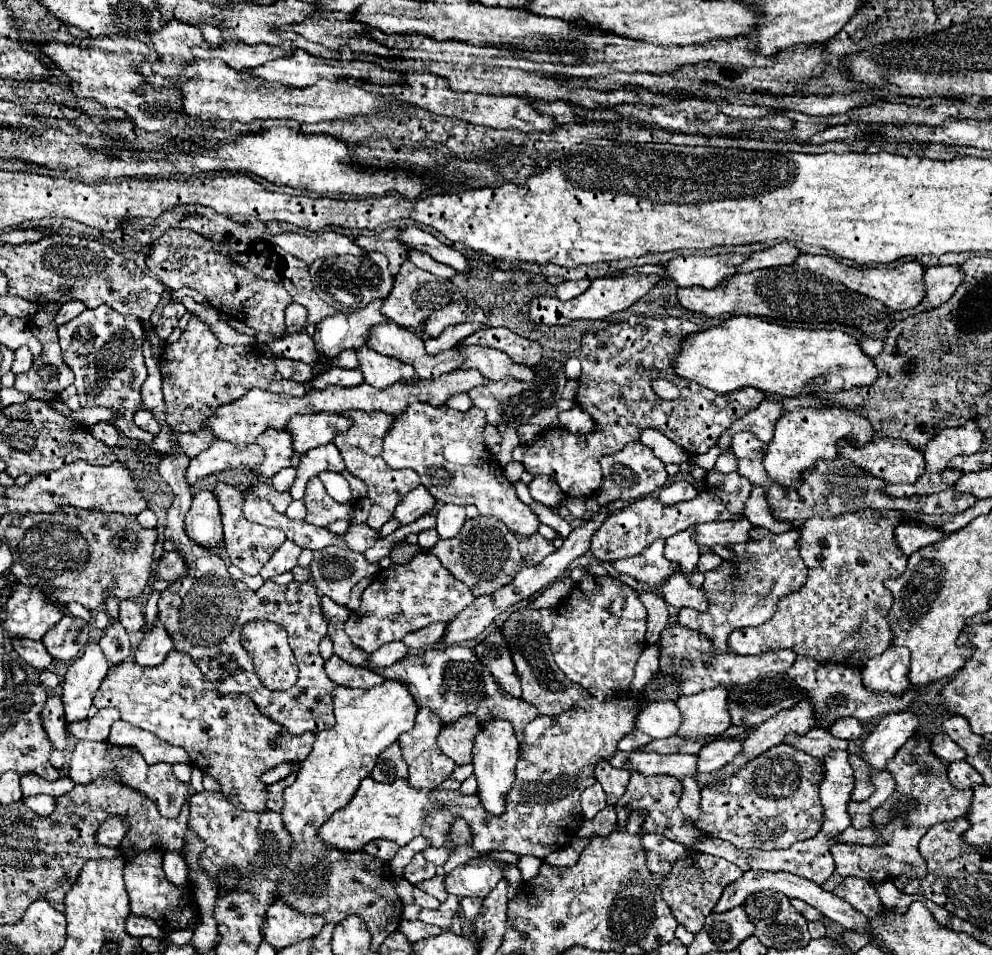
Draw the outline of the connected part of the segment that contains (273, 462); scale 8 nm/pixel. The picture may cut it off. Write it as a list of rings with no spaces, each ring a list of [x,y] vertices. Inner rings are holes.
[[[267,429],[257,437],[257,445],[265,449],[265,461],[255,469],[245,469],[245,473],[267,479],[283,467],[291,465],[291,457],[295,455],[295,451],[291,451],[291,433],[287,433],[285,429]]]

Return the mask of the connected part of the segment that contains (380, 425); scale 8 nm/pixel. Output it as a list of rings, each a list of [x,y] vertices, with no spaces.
[[[353,411],[347,413],[355,423],[347,433],[339,433],[333,443],[337,445],[337,449],[343,455],[345,467],[349,473],[353,473],[357,479],[361,479],[367,489],[369,489],[369,499],[371,499],[371,513],[367,519],[367,525],[373,529],[381,529],[381,525],[385,521],[389,521],[395,513],[395,507],[399,501],[403,501],[403,497],[415,489],[419,485],[419,475],[411,469],[401,469],[395,471],[391,469],[383,457],[381,457],[381,443],[383,443],[383,435],[387,433],[387,429],[393,423],[393,417],[387,413],[363,413],[363,411]]]

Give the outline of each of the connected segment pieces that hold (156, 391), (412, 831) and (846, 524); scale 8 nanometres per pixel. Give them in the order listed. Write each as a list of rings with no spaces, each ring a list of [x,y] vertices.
[[[143,343],[143,355],[145,355],[145,365],[149,371],[147,381],[143,383],[141,389],[141,397],[143,397],[143,405],[145,409],[153,411],[155,419],[159,421],[159,425],[165,425],[165,405],[163,405],[163,395],[161,395],[161,373],[159,373],[159,363],[153,357],[153,351],[149,347],[149,343]]]
[[[631,693],[603,703],[593,697],[579,701],[575,709],[561,715],[541,715],[533,719],[523,731],[525,745],[517,763],[517,779],[507,795],[507,811],[501,817],[489,817],[477,795],[413,789],[407,779],[377,783],[365,777],[353,799],[319,827],[319,839],[343,853],[355,853],[375,839],[389,839],[405,847],[417,835],[427,837],[433,847],[453,847],[455,843],[445,843],[443,835],[453,817],[463,817],[473,829],[475,851],[511,851],[517,855],[547,857],[571,843],[571,831],[581,823],[581,791],[595,783],[595,765],[615,755],[619,737],[635,729],[633,723],[639,699],[643,701],[641,695],[633,697]]]
[[[901,511],[843,513],[843,517],[811,517],[799,529],[799,553],[809,569],[805,585],[779,601],[771,621],[759,627],[737,629],[729,647],[739,655],[757,655],[767,649],[793,649],[799,655],[833,661],[861,669],[871,657],[881,655],[891,643],[887,613],[891,593],[883,581],[905,573],[907,555],[895,545],[893,531],[901,523]]]

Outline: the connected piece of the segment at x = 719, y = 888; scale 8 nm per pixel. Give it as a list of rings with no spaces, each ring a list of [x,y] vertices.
[[[687,849],[683,853],[683,857],[673,863],[673,869],[671,869],[667,881],[661,885],[663,887],[661,889],[663,899],[671,907],[675,919],[683,927],[687,927],[691,933],[699,933],[703,923],[705,923],[705,917],[711,913],[711,909],[717,903],[717,899],[721,897],[723,889],[729,883],[737,881],[741,875],[743,875],[743,871],[737,865],[733,865],[729,861],[723,861],[721,857],[695,853],[695,851]]]

